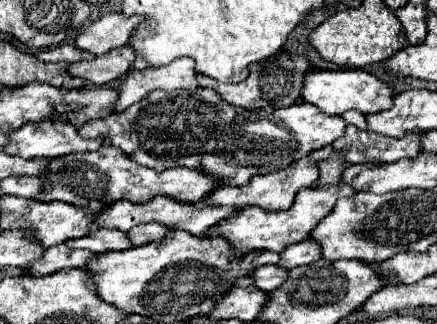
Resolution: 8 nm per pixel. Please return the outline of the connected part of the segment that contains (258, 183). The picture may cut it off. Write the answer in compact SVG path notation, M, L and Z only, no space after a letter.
M303 157L295 163L291 163L289 167L275 171L275 173L267 173L267 175L255 175L247 185L243 187L219 187L217 191L213 191L211 195L207 195L207 199L199 201L197 205L229 205L229 207L251 207L257 205L261 209L271 209L271 211L279 211L279 209L289 209L295 201L295 195L301 187L309 187L319 179L319 167L317 163L311 163L309 157Z

